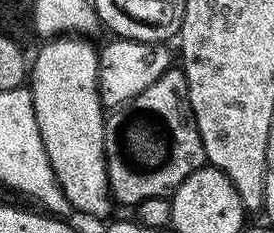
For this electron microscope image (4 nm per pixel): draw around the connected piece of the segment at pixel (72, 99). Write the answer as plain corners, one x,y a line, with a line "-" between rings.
74,34
47,39
38,57
35,60
33,57
28,72
28,87
36,110
36,122
40,126
40,138
44,138
44,150
48,154
48,162
52,162
52,174
56,174
56,182
60,182
60,190
64,190
64,198
68,198
75,213
106,216
110,212
112,197
104,150
104,105
98,93
99,49
93,48
89,42
89,39

